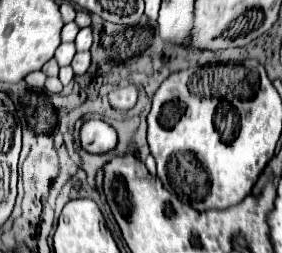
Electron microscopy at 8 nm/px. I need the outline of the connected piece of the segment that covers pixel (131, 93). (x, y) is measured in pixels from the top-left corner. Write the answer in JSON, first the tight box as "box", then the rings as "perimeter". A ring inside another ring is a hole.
{"box":[108,84,138,110],"perimeter":[[[128,84],[128,86],[122,86],[122,88],[116,88],[108,94],[108,100],[110,100],[110,106],[114,110],[130,110],[134,104],[136,104],[136,98],[138,98],[138,90],[136,86]]]}

